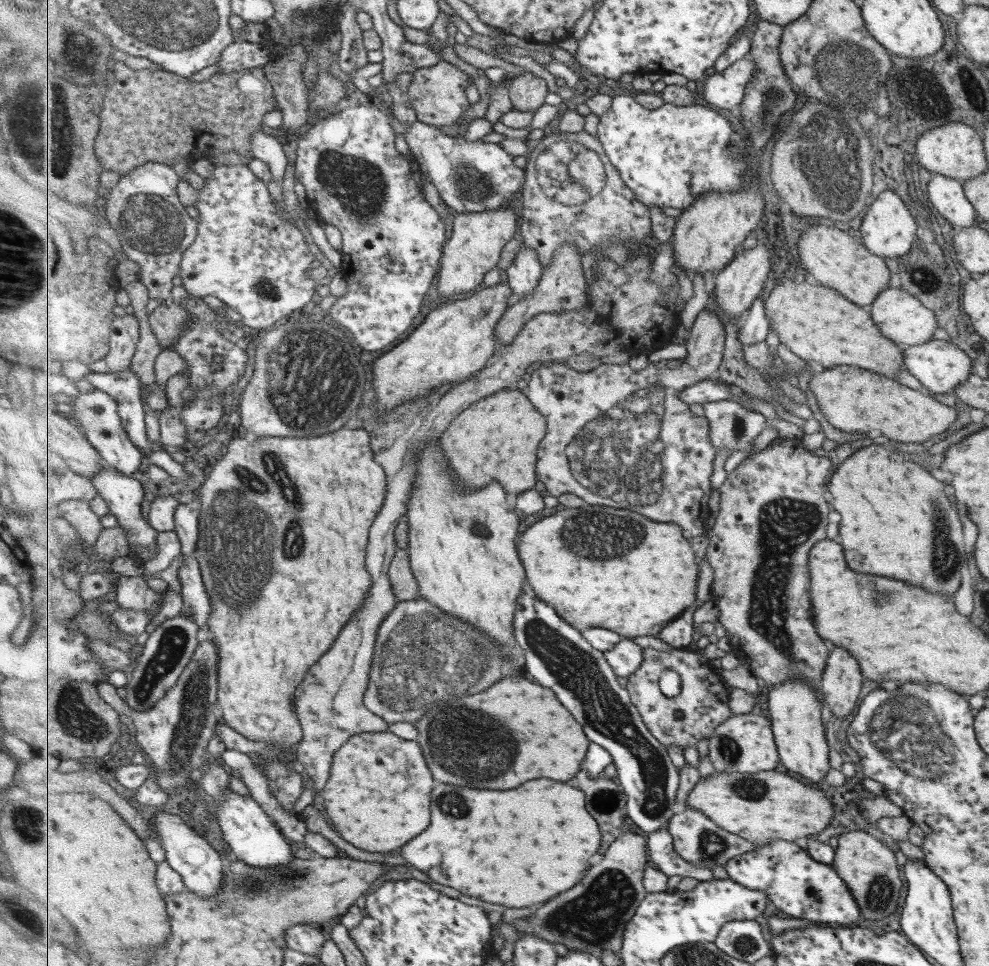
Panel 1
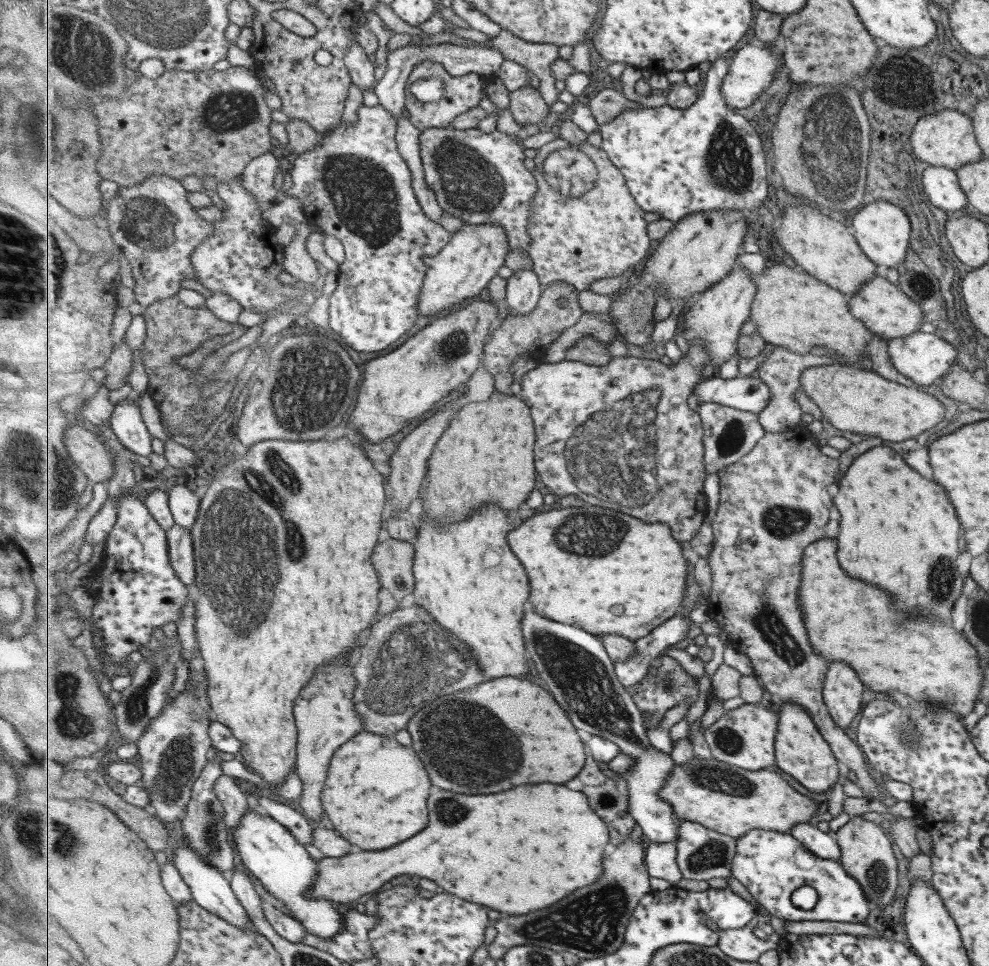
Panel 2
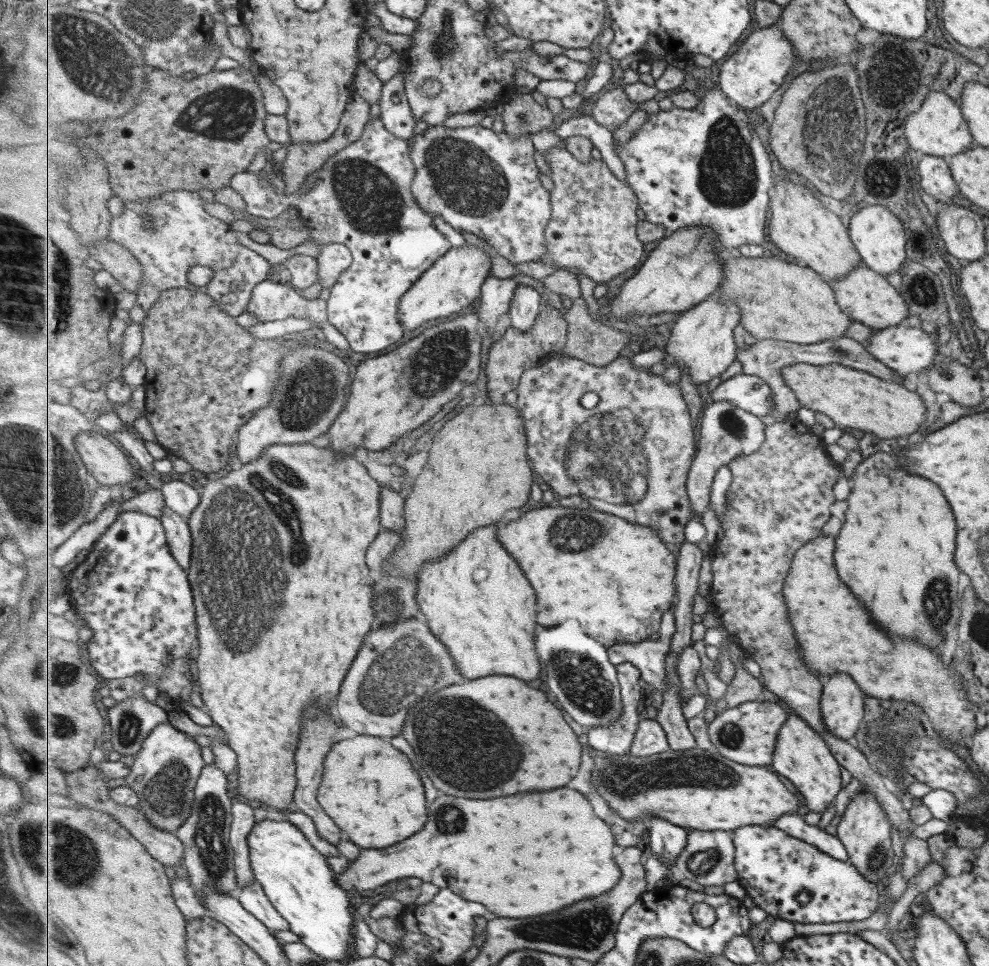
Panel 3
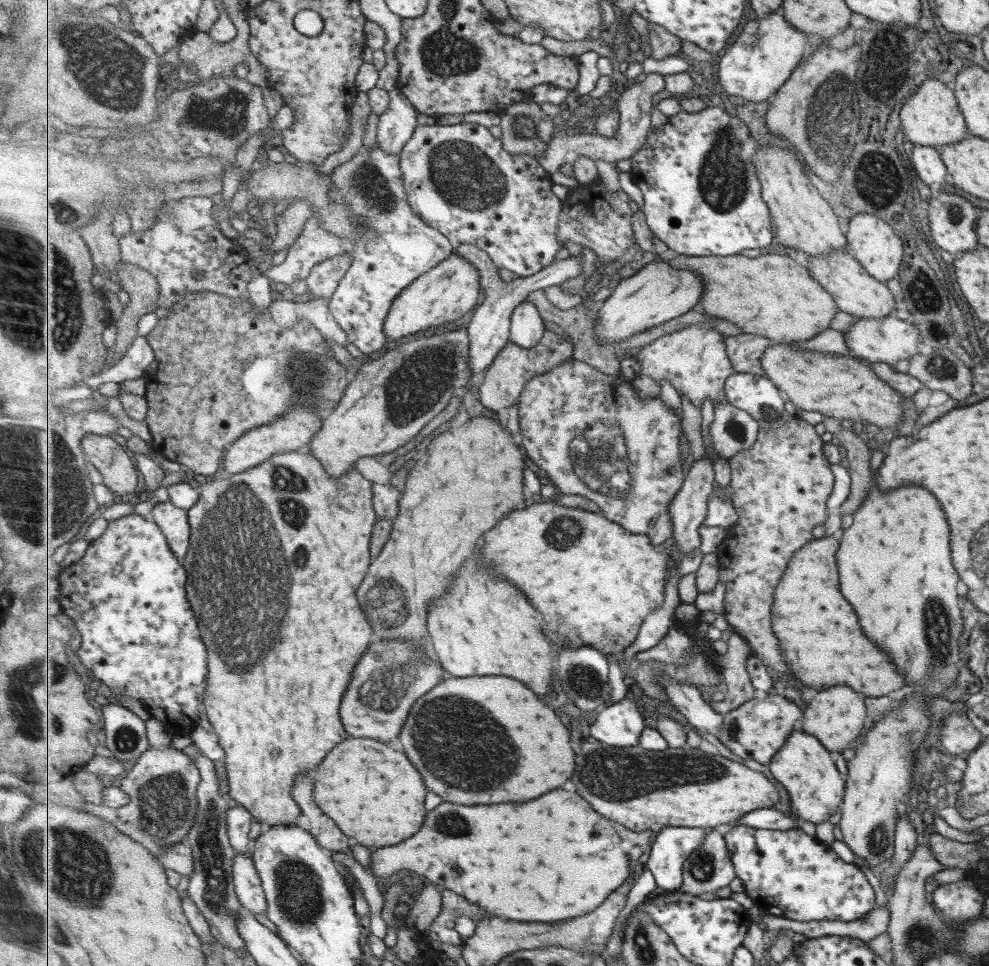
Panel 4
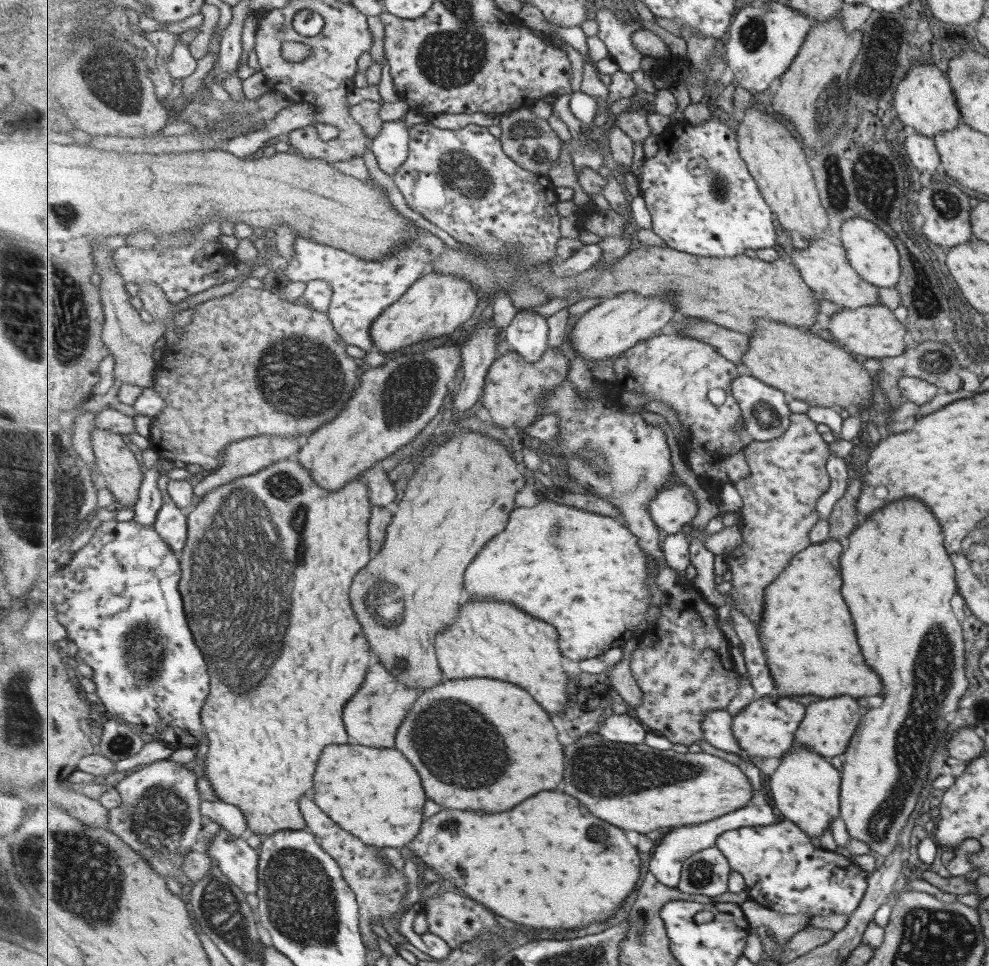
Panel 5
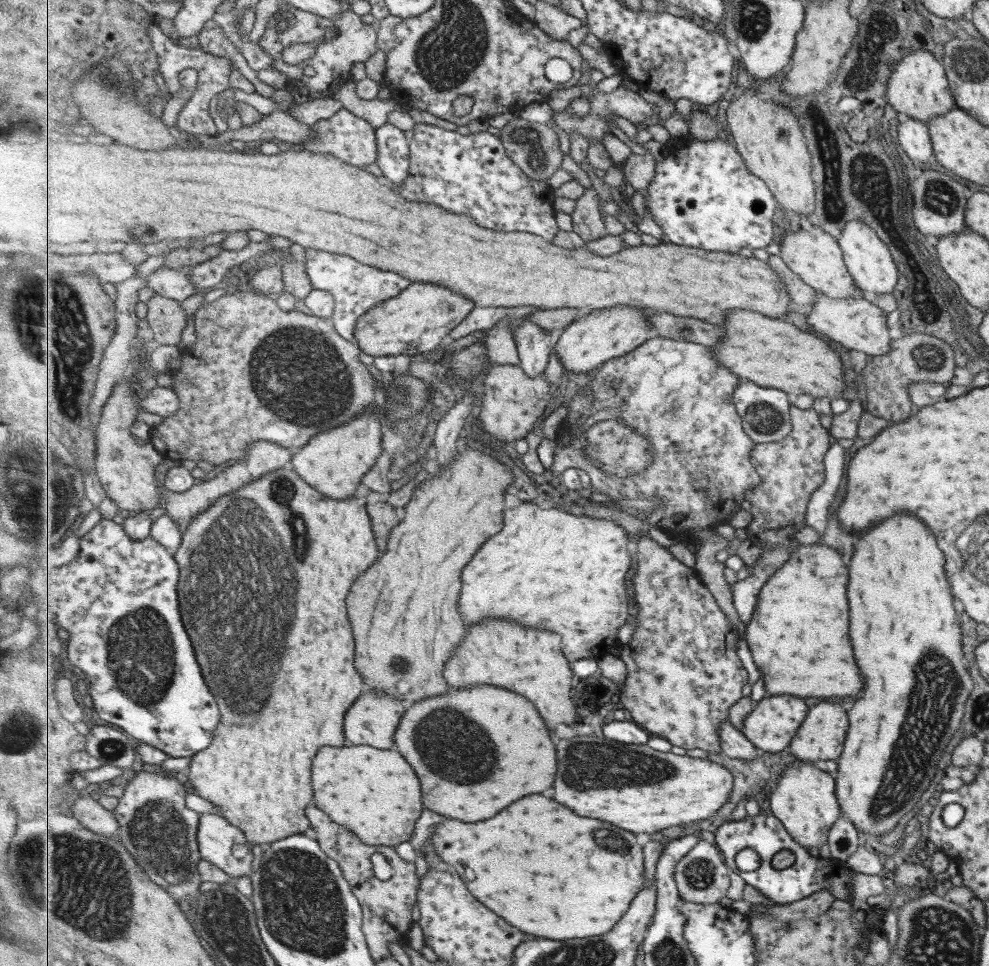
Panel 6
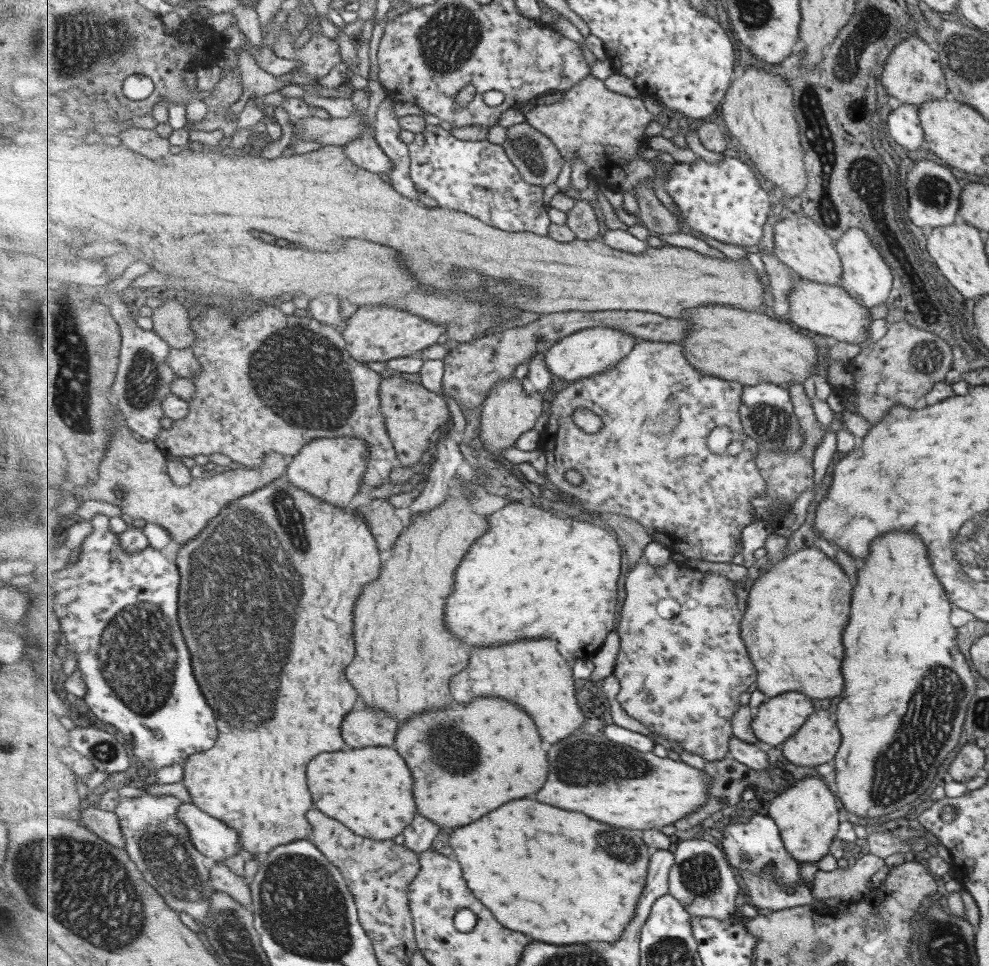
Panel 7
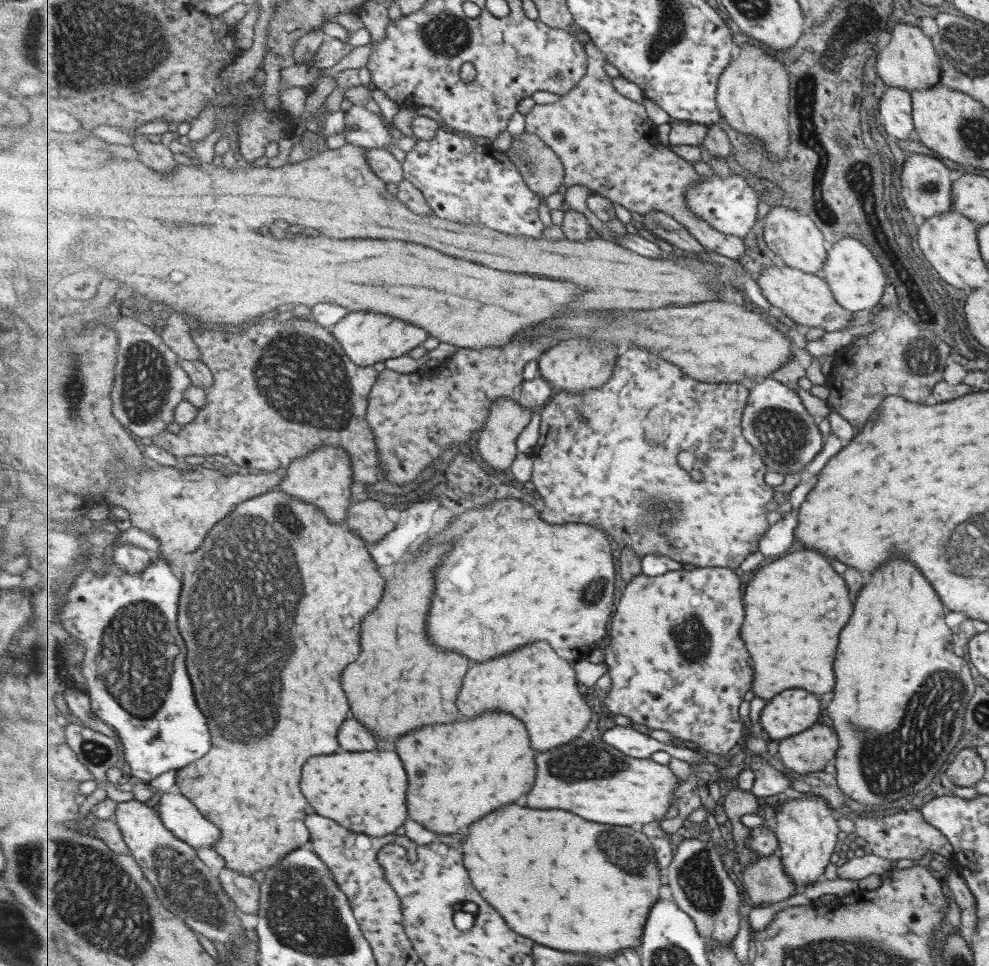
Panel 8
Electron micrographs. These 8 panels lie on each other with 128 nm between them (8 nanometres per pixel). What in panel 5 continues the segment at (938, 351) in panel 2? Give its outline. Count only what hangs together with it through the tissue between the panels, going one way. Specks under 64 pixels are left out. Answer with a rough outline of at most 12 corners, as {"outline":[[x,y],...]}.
{"outline":[[880,303],[841,308],[828,332],[856,357],[906,349],[903,322]]}

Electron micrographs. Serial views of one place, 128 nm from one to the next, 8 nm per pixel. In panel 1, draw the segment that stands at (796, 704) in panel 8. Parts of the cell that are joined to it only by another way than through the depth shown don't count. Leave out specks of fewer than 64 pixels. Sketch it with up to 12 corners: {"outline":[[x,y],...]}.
{"outline":[[734,714],[709,738],[721,772],[775,770],[772,721]]}

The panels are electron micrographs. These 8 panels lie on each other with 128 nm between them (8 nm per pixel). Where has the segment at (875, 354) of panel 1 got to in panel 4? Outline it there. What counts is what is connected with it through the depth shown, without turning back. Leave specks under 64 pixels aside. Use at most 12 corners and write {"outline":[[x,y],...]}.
{"outline":[[679,255],[703,278],[696,310],[775,343],[804,342],[838,311],[807,268]]}

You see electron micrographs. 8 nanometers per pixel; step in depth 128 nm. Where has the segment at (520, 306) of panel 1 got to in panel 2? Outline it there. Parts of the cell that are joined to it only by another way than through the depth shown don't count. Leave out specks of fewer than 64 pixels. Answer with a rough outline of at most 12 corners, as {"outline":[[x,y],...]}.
{"outline":[[555,281],[529,314],[492,329],[483,366],[510,394],[513,364],[541,361],[583,313],[577,287]]}

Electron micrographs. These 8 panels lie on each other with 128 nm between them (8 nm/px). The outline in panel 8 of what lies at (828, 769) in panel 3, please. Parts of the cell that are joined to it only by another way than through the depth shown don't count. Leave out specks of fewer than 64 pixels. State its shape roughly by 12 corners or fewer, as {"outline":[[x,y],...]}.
{"outline":[[812,793],[785,799],[774,829],[801,889],[829,864],[837,824]]}

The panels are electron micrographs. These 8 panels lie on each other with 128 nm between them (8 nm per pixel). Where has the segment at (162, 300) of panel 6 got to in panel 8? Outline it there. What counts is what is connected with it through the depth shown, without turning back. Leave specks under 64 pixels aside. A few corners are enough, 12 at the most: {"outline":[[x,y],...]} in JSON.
{"outline":[[170,310],[162,323],[164,341],[185,360],[201,351],[183,313]]}

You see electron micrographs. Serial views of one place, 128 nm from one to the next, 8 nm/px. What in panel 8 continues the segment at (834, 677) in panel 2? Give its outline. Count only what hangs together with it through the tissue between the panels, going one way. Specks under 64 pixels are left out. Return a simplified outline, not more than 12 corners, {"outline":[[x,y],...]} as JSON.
{"outline":[[817,721],[780,741],[776,756],[797,773],[817,772],[839,750]]}

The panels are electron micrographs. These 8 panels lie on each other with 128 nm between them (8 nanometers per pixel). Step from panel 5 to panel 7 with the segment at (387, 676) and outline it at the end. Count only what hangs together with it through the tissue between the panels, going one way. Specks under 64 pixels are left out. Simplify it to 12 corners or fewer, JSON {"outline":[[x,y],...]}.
{"outline":[[355,708],[345,718],[351,748],[391,746],[397,720],[381,710]]}

